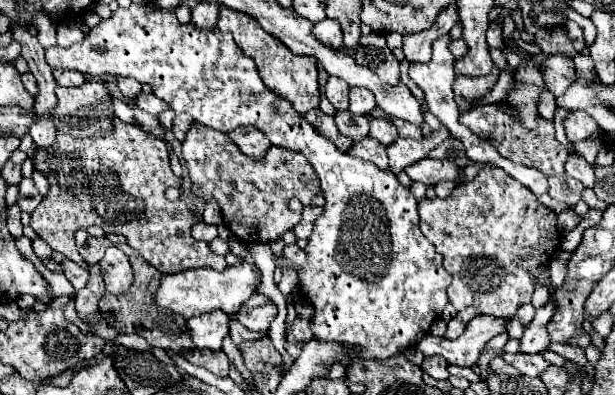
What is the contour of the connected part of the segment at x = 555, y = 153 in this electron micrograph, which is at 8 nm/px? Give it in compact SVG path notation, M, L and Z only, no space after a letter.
M504 103L484 105L484 107L464 111L460 115L460 119L462 119L462 125L466 125L474 135L478 135L482 141L492 143L500 151L502 157L512 159L514 163L522 163L526 167L534 167L534 169L542 171L544 175L562 175L564 163L568 159L568 151L564 145L560 145L556 141L554 125L546 119L540 119L540 125L534 131L528 131L508 115L508 109L510 107Z

